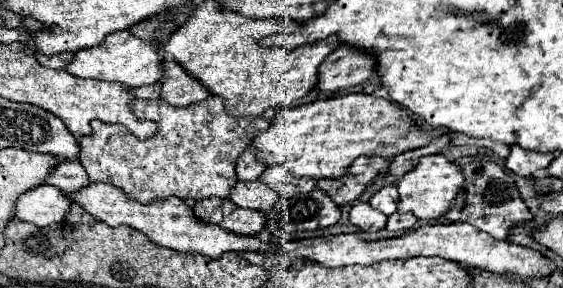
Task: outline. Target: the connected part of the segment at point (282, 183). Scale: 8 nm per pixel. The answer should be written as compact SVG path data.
M279 164L266 168L266 172L260 176L260 182L280 192L280 196L296 196L300 192L312 192L318 184L318 180L314 178L294 178L286 166Z

